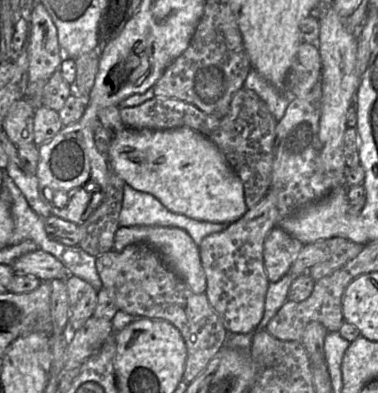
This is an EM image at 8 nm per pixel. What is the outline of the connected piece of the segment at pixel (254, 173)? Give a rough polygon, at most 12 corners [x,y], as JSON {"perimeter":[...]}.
{"perimeter":[[244,86],[223,118],[154,96],[119,109],[132,129],[190,127],[241,179],[248,209],[271,186],[277,120]]}

